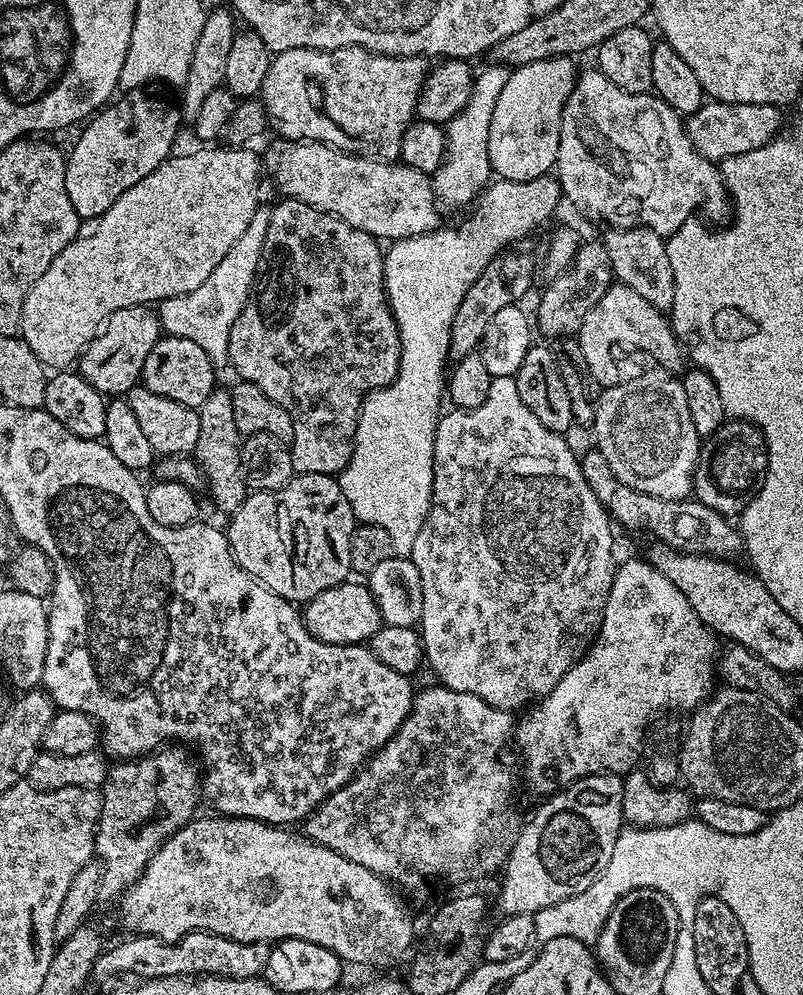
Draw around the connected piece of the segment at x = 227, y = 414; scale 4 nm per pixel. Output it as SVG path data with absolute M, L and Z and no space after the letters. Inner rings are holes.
M217 390L206 398L204 405L198 410L200 414L200 429L198 430L198 446L194 453L198 461L203 479L208 484L208 492L212 500L225 514L238 511L250 489L244 483L244 471L240 461L240 446L242 433L234 420L232 394L228 390Z

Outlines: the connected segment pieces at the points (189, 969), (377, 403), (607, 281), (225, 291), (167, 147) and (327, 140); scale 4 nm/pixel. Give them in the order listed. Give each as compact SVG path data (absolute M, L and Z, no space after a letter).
M192 932L179 942L160 940L156 936L133 935L132 940L120 944L117 948L109 947L100 953L94 965L95 971L104 976L116 976L119 972L129 972L132 978L159 978L162 976L192 976L193 974L211 974L213 976L247 976L256 978L261 975L264 967L265 953L255 944L240 944L225 936L213 936L210 932Z
M485 187L482 192L482 199L475 205L476 213L461 226L460 229L445 227L443 230L434 232L423 232L420 236L408 236L404 240L395 241L391 245L392 249L387 249L384 258L384 284L388 287L388 305L392 307L392 313L396 318L396 324L400 327L400 374L399 377L387 384L384 388L377 388L368 393L364 397L363 404L360 405L360 421L356 423L356 439L352 446L352 458L344 471L339 473L340 489L342 494L346 494L346 502L350 502L352 512L356 515L357 521L362 524L373 524L374 526L382 526L382 530L386 530L386 534L390 534L390 539L394 541L394 550L396 555L401 558L411 557L414 550L414 538L418 538L418 530L422 530L422 522L426 522L426 514L428 507L432 505L432 475L434 474L434 438L436 437L436 422L441 415L440 396L446 392L446 366L449 363L448 347L450 346L450 326L454 322L454 314L458 310L458 306L462 302L462 298L466 294L466 290L470 290L472 283L478 278L478 274L482 274L482 270L492 261L495 256L499 256L513 243L509 236L504 236L504 232L510 226L510 210L506 210L506 202L496 202L498 210L496 214L492 212L492 192Z
M581 243L576 249L575 256L572 257L571 264L563 272L553 275L552 281L548 284L548 289L540 296L540 309L534 314L534 324L544 336L552 332L552 328L560 328L560 336L572 338L577 335L590 310L606 294L606 290L612 287L614 277L612 274L612 263L608 257L608 252L604 249L603 243L596 244Z
M264 206L257 207L254 218L250 218L250 226L242 230L242 238L230 246L230 254L214 266L214 274L198 286L198 290L190 290L184 296L170 297L158 304L158 315L161 329L167 335L178 338L190 338L190 342L198 342L202 350L217 366L228 364L228 347L230 346L230 326L238 318L242 306L248 301L252 284L256 280L256 271L260 265L260 255L266 242L266 230L270 226L270 211Z
M138 87L120 94L124 96L117 95L83 125L84 133L77 138L72 153L67 153L66 194L70 194L70 206L74 206L81 221L99 221L130 186L142 182L173 155L172 143L176 127L182 124L181 113L144 91L148 90Z
M359 46L281 50L273 55L270 70L266 70L266 83L274 84L274 110L268 115L271 131L293 142L328 144L357 156L395 161L402 134L416 116L416 103L429 71L430 64L424 56L384 56Z

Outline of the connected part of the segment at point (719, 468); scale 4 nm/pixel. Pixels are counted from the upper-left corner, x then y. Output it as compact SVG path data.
M729 419L721 424L715 436L711 437L706 454L698 461L700 479L714 494L715 501L727 501L730 498L751 498L755 496L762 483L762 477L768 472L768 448L764 444L764 434L754 424L746 420Z

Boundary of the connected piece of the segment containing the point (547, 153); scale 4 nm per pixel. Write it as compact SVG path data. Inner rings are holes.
M555 56L511 69L509 81L498 96L494 119L490 122L489 162L497 177L533 180L553 171L560 145L562 110L578 75L578 68L572 63L569 57Z

